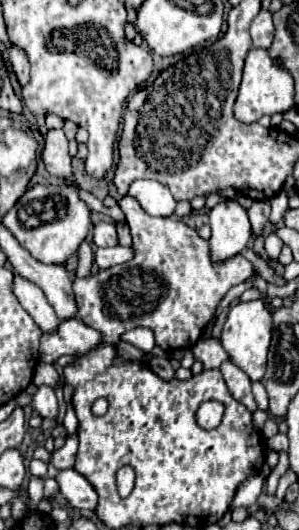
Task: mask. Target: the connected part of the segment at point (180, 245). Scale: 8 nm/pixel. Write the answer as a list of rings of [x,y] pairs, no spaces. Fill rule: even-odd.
[[[133,197],[119,201],[133,235],[133,261],[101,269],[89,279],[75,279],[73,291],[79,315],[85,325],[97,329],[105,343],[119,343],[119,335],[133,327],[149,327],[163,351],[193,347],[203,335],[205,325],[213,317],[215,307],[225,293],[253,275],[253,265],[237,255],[217,267],[209,261],[209,243],[195,229],[173,217],[151,217]],[[137,283],[143,283],[137,291]],[[139,293],[139,295],[137,295]]]

